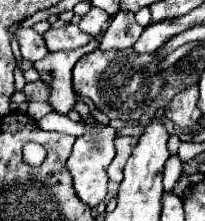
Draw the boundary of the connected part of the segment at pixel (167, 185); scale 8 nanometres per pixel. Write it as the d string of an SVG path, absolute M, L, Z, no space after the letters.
M174 155L166 161L166 167L164 167L164 191L172 191L180 175L182 175L182 161L178 159L178 155Z

